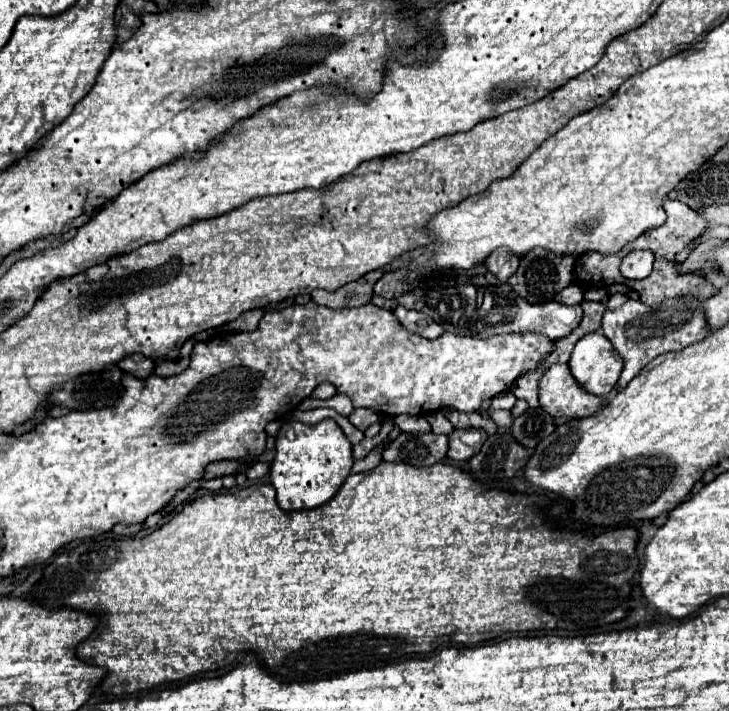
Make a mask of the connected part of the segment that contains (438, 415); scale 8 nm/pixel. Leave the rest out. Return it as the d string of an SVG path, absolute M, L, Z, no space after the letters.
M441 410L431 412L427 416L427 420L429 420L429 424L431 424L431 428L433 428L435 434L451 434L453 432L453 424L445 418L445 414Z

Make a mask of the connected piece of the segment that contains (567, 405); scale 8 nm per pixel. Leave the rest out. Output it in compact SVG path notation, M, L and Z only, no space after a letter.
M555 364L545 370L539 380L539 404L557 418L585 418L603 406L601 398L585 392L575 382L567 364Z

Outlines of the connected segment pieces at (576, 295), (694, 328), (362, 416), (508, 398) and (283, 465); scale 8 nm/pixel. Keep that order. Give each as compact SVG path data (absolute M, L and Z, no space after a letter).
M567 286L563 292L557 296L559 300L567 300L567 304L581 304L583 302L583 290L579 286Z
M693 296L669 298L663 300L659 306L647 306L641 300L627 300L621 308L607 310L603 314L603 334L611 340L611 344L625 362L625 368L617 384L619 388L629 384L629 380L635 378L641 372L641 368L645 368L659 354L683 350L709 334L703 308L699 304L701 302Z
M355 408L355 412L349 416L349 422L355 428L359 428L361 432L365 432L371 424L381 422L381 416L375 410L371 410L371 408Z
M513 392L499 394L499 396L495 396L495 398L491 400L491 406L489 406L487 412L491 414L491 412L495 412L495 410L499 410L499 408L507 408L507 410L511 410L511 408L515 406L515 402L517 402L517 398L515 398Z
M325 418L319 424L287 423L277 436L275 458L271 464L271 484L277 490L279 508L287 510L311 510L331 500L351 472L351 444L335 420Z

